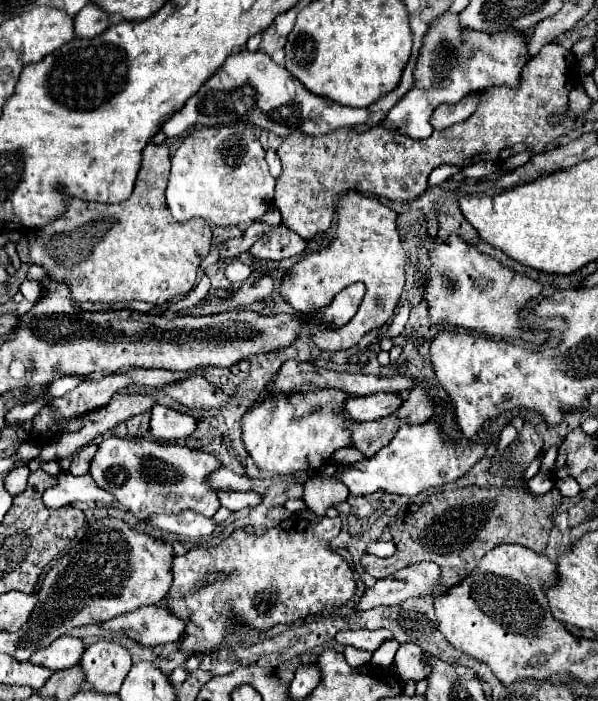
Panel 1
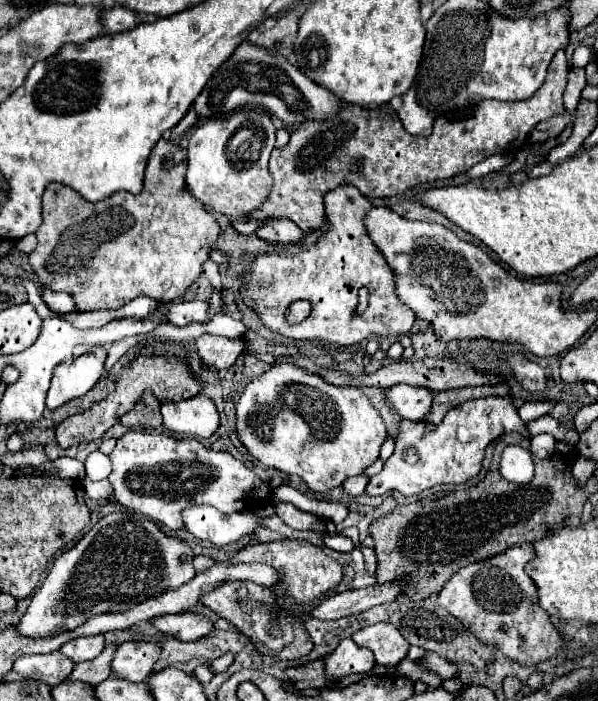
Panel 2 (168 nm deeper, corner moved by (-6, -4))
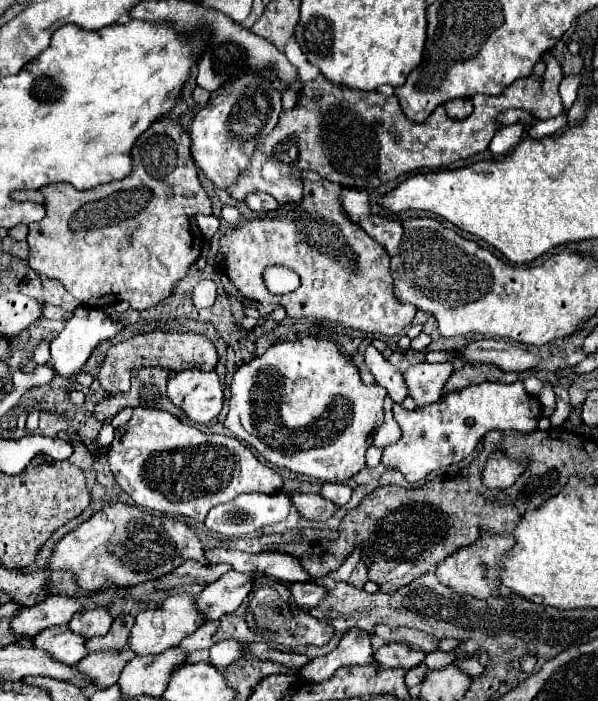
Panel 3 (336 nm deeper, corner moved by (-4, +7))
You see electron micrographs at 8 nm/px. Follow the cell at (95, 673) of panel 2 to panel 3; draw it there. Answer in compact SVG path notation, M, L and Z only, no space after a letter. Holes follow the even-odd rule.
M130 614L118 616L112 626L110 632L106 636L100 638L90 638L86 640L86 650L88 652L102 652L102 650L124 650L128 646L128 632L134 624L134 618Z

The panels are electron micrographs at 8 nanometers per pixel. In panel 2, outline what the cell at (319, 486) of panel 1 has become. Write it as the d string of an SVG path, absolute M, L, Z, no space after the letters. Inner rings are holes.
M358 475L358 477L354 477L354 479L346 479L346 483L344 483L342 487L346 489L348 495L358 497L358 495L364 493L366 485L368 485L368 475Z

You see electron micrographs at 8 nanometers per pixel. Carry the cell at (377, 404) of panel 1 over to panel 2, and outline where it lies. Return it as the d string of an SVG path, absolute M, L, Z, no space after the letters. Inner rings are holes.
M394 385L386 393L386 405L394 409L402 419L422 421L430 411L434 393L426 387L412 385Z

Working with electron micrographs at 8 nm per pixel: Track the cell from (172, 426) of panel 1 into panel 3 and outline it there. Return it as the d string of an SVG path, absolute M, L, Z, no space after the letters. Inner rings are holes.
M184 370L168 380L168 398L194 424L216 420L222 410L222 388L216 372Z

